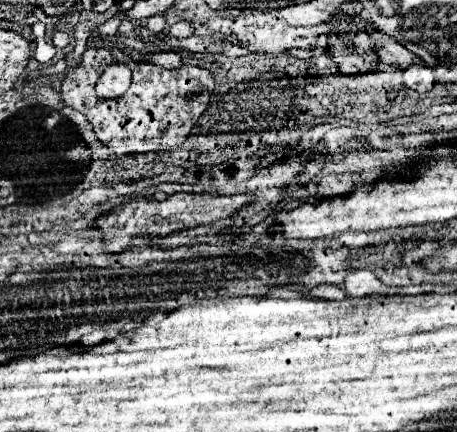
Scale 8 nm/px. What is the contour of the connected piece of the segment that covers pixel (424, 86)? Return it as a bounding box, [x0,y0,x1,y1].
[404,66,434,92]

